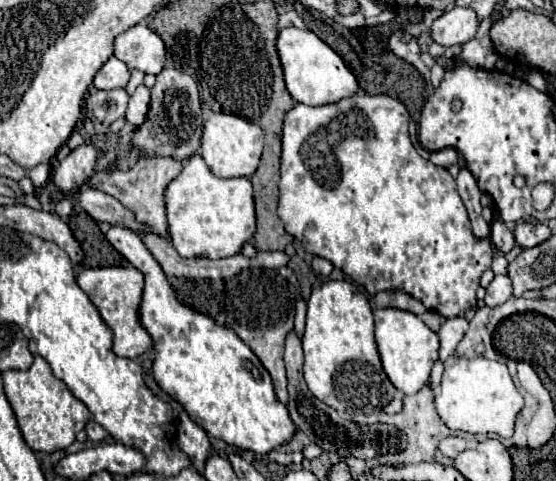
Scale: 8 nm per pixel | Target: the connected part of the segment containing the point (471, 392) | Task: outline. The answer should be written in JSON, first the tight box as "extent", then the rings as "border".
{"extent":[436,357,524,437],"border":[[[454,357],[446,363],[442,383],[436,391],[436,409],[442,421],[450,429],[466,433],[496,433],[500,437],[512,437],[514,419],[524,407],[524,399],[512,383],[508,367],[484,357],[462,359]]]}

